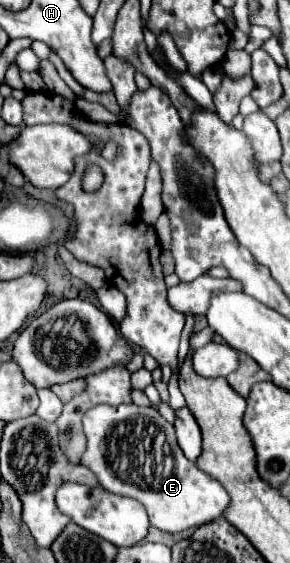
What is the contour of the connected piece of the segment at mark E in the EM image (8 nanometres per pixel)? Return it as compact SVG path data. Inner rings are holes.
M101 404L85 412L83 428L87 436L87 450L83 452L81 464L91 468L99 478L101 486L107 488L109 492L141 502L147 510L151 526L163 532L183 532L221 518L225 508L229 506L229 496L223 490L223 486L213 476L199 470L191 460L185 458L183 450L177 444L173 424L169 424L153 406L141 408L135 404L129 406Z

